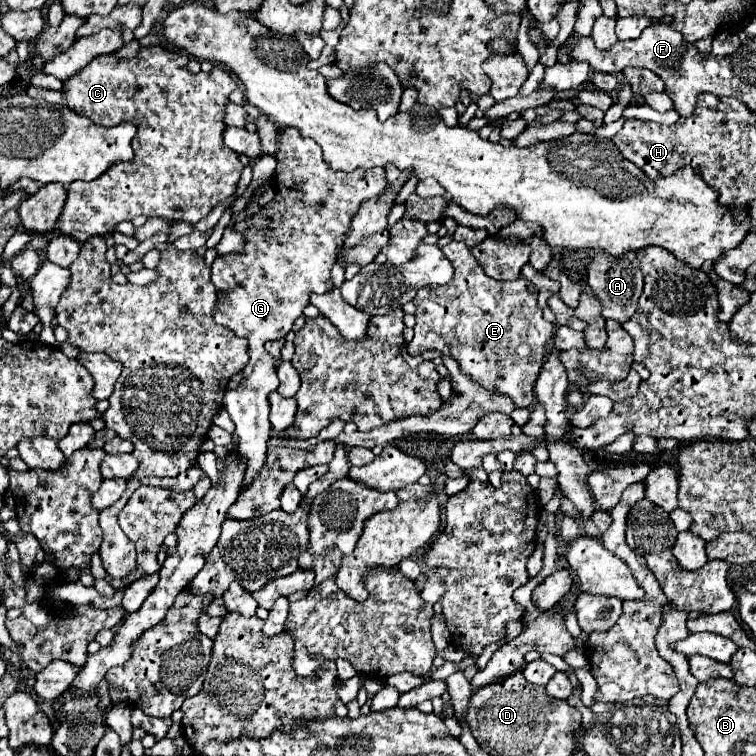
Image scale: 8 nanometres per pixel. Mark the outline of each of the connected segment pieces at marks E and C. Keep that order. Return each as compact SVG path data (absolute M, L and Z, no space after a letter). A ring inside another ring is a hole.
M451 242L443 246L443 256L449 258L449 262L455 268L453 280L443 284L443 286L425 286L417 292L413 304L417 306L415 310L415 336L407 344L407 352L411 356L419 356L425 350L439 350L445 356L451 356L459 362L461 372L475 378L481 386L487 390L497 390L499 394L509 396L517 408L529 408L533 406L533 388L535 380L539 376L539 370L543 366L545 358L545 346L553 338L557 326L547 322L543 318L543 312L537 304L537 292L535 286L531 286L527 280L517 278L511 282L497 282L491 280L483 268L475 262L471 250L463 242Z
M143 46L139 48L137 56L135 58L129 58L129 60L119 60L115 54L103 54L99 58L95 58L95 62L91 62L91 66L85 66L83 70L79 70L79 74L75 74L75 78L69 78L67 82L63 82L63 94L65 94L65 100L63 100L63 106L91 118L93 122L97 124L121 124L121 122L131 122L133 126L137 126L137 134L133 138L133 152L135 152L135 158L131 162L115 162L115 166L111 166L111 170L107 170L107 174L101 174L99 178L91 180L91 182L71 182L71 186L67 186L67 202L63 206L63 214L59 216L59 230L65 234L65 236L71 236L79 242L85 242L93 236L105 236L109 234L109 230L123 222L123 220L133 220L135 216L157 216L157 218L163 218L163 220L169 220L169 222L177 222L177 220L183 220L183 222L199 222L201 218L205 218L211 208L219 202L225 202L235 190L237 190L237 182L241 178L241 172L243 172L244 166L238 158L238 154L232 150L229 150L225 144L223 144L223 132L225 132L225 122L223 122L223 116L225 116L225 106L229 102L229 94L237 88L237 82L233 80L231 72L221 66L221 64L215 64L211 68L211 72L199 72L199 74L191 74L187 70L187 54L183 52L173 52L173 50L167 50L167 48L161 48L161 46Z

